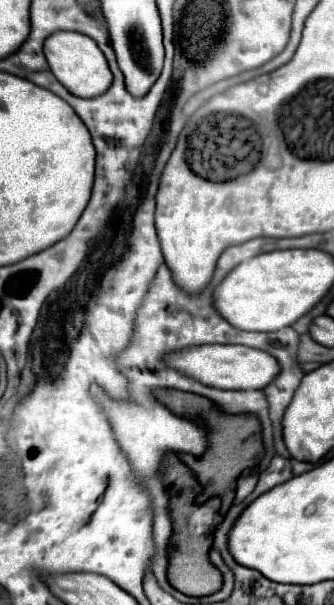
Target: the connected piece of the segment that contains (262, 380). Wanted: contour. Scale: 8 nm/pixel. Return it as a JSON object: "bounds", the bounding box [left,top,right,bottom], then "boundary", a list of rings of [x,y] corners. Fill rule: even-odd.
{"bounds":[166,345,280,389],"boundary":[[[242,345],[188,347],[182,351],[170,353],[170,357],[166,357],[166,363],[174,365],[174,369],[186,373],[188,377],[194,377],[194,379],[202,381],[204,385],[218,387],[218,389],[264,389],[280,373],[278,359],[272,357],[268,351],[242,347]]]}

